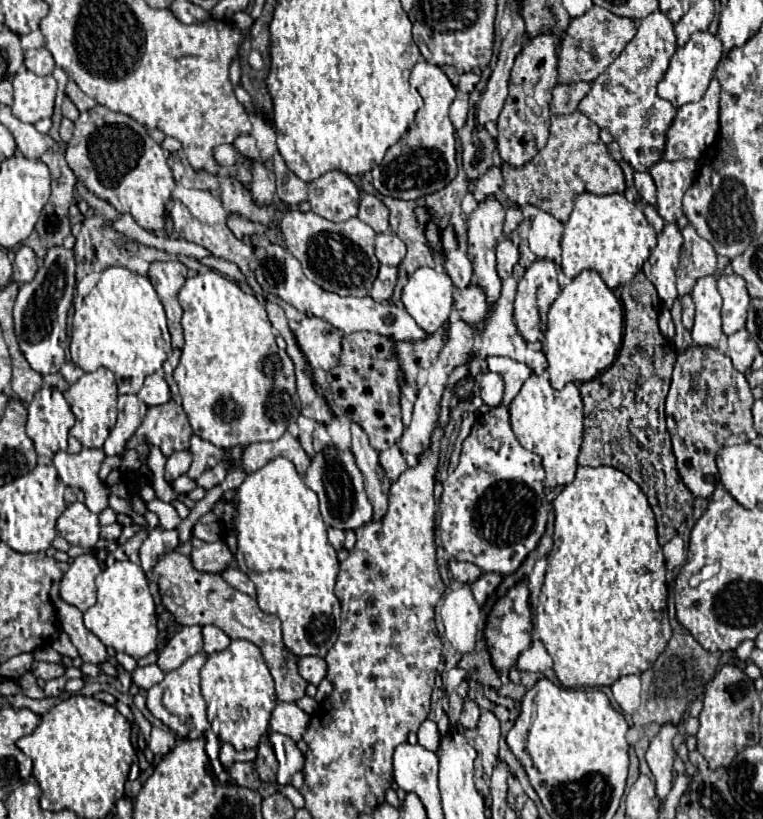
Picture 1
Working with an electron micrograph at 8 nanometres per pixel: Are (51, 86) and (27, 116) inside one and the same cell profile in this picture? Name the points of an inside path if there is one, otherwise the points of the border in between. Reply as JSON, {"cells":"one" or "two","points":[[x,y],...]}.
{"cells":"one","points":[[36,114]]}

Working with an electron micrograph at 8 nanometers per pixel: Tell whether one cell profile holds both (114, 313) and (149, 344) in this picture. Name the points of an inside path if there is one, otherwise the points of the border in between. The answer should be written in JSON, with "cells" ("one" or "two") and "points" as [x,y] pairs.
{"cells":"one","points":[[140,318]]}

